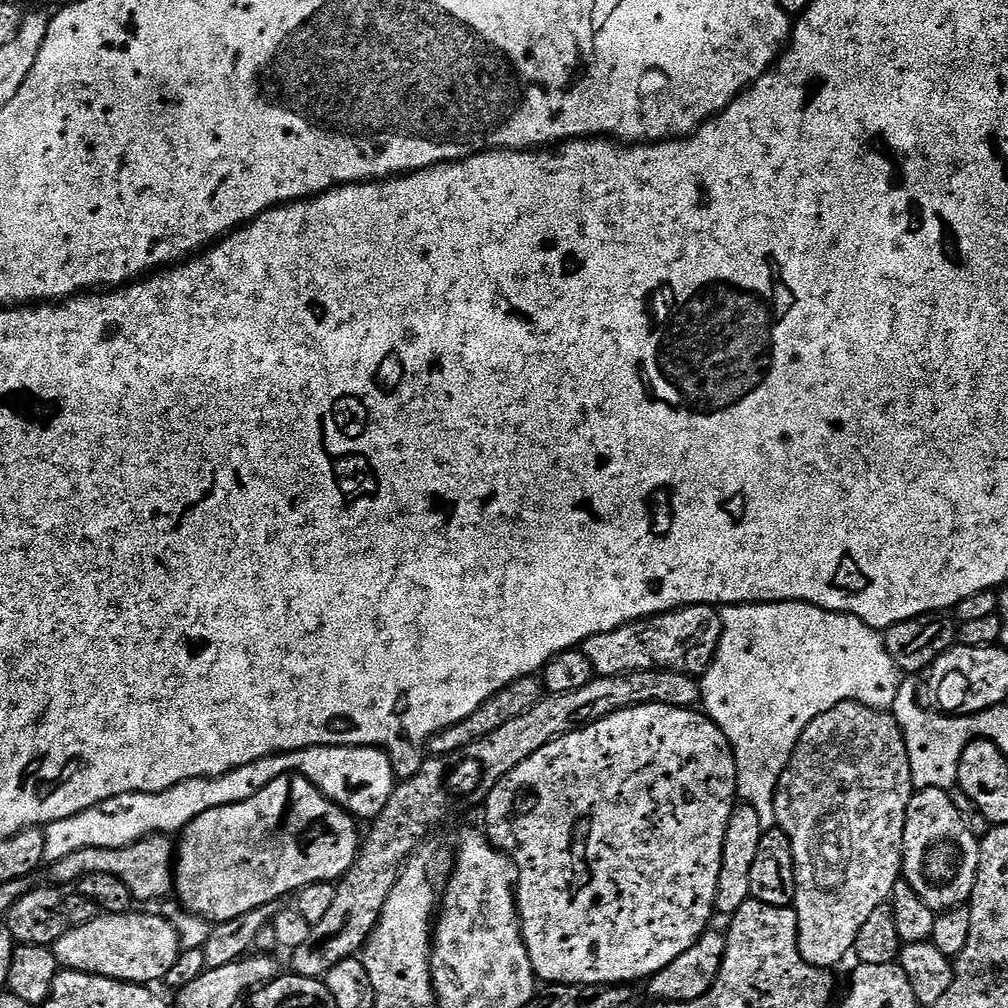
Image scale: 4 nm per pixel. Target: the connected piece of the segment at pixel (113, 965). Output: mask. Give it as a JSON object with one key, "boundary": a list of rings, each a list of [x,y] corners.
{"boundary":[[[110,912],[95,916],[90,922],[69,927],[51,945],[61,969],[89,972],[122,980],[125,984],[155,985],[155,980],[168,976],[180,960],[180,936],[168,920],[148,912]]]}

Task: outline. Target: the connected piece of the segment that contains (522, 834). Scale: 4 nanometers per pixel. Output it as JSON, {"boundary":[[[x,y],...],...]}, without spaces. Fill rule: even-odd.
{"boundary":[[[643,704],[637,708],[627,708],[621,712],[610,714],[601,720],[595,720],[592,724],[580,728],[576,732],[566,734],[562,738],[558,738],[554,742],[550,742],[546,746],[542,746],[542,750],[538,750],[538,754],[530,754],[530,758],[526,758],[526,762],[522,762],[514,770],[510,770],[510,774],[506,774],[494,786],[494,790],[490,790],[488,799],[484,801],[482,810],[486,812],[486,835],[492,841],[495,848],[500,849],[516,864],[516,907],[520,914],[520,929],[524,931],[524,945],[530,954],[530,962],[534,966],[537,977],[541,981],[548,980],[549,985],[553,984],[628,984],[632,980],[647,981],[658,970],[662,970],[666,966],[670,966],[670,962],[674,962],[674,958],[678,958],[678,954],[682,954],[686,950],[690,950],[690,946],[698,937],[703,936],[709,927],[708,919],[714,916],[716,906],[716,892],[718,890],[718,878],[720,877],[720,867],[722,866],[722,850],[724,849],[724,839],[726,838],[726,830],[728,823],[732,817],[732,809],[738,803],[738,793],[736,790],[736,759],[732,753],[730,742],[722,734],[722,730],[709,720],[703,711],[693,710],[690,708],[675,708],[674,706],[666,706],[665,704]]]}

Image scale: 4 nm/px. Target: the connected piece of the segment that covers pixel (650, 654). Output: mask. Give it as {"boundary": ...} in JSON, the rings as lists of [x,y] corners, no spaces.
{"boundary":[[[695,604],[664,612],[646,620],[635,620],[613,632],[585,640],[582,651],[590,658],[596,676],[617,676],[623,672],[645,672],[651,668],[669,668],[699,677],[712,665],[720,645],[720,612],[710,604]]]}

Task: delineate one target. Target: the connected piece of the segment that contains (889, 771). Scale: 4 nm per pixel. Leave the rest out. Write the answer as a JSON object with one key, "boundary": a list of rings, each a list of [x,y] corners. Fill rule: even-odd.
{"boundary":[[[847,700],[834,710],[826,710],[798,738],[798,746],[786,766],[786,770],[780,776],[774,798],[774,810],[776,811],[776,824],[789,836],[790,846],[793,850],[793,862],[796,867],[796,896],[794,907],[798,918],[798,946],[802,958],[810,962],[810,966],[825,970],[835,969],[835,964],[844,960],[844,955],[851,953],[856,947],[858,930],[866,923],[866,918],[874,914],[874,910],[885,907],[891,901],[894,886],[902,878],[902,865],[904,862],[904,827],[906,826],[906,814],[912,801],[914,789],[912,787],[912,771],[910,770],[910,758],[906,750],[906,742],[902,730],[898,726],[896,717],[891,711],[871,708],[860,704],[857,700]]]}

